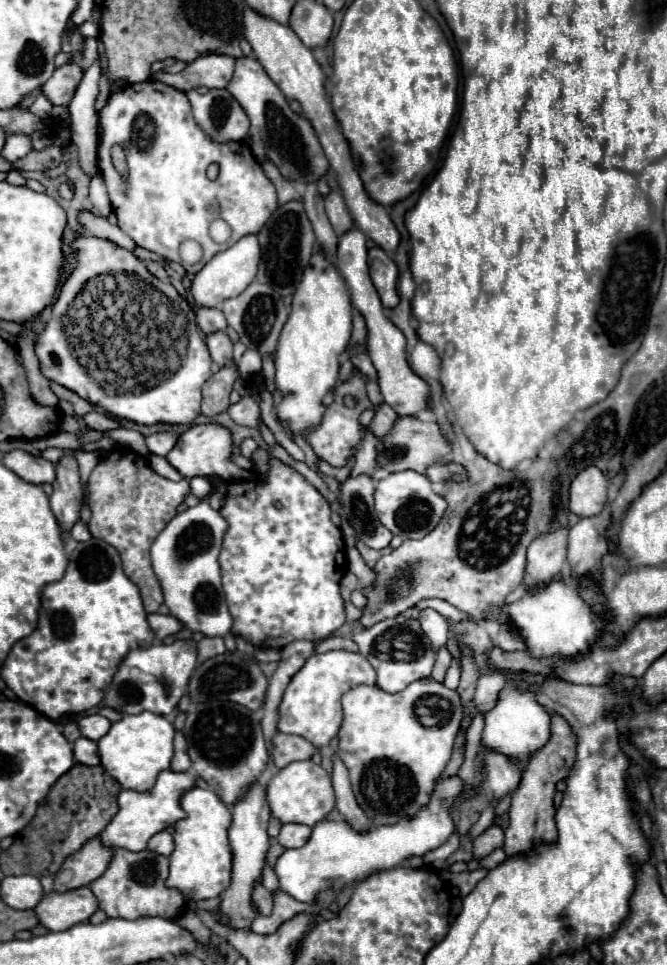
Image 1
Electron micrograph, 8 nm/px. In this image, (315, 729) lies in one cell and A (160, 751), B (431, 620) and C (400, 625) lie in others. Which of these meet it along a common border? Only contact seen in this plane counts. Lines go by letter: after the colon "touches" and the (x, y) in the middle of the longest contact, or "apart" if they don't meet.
A: apart
B: apart
C: touches (370, 663)

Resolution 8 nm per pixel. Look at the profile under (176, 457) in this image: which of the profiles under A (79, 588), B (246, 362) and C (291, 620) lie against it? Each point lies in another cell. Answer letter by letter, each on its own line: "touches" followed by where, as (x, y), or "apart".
A: apart
B: apart
C: touches (241, 480)

